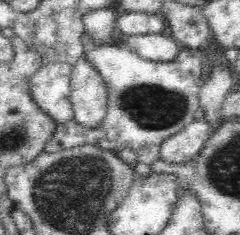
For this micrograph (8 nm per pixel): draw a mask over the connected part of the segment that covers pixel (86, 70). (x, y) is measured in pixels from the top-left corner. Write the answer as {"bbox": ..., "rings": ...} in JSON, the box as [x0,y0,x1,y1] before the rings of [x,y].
{"bbox":[71,51,110,129],"rings":[[[83,51],[74,62],[71,76],[74,121],[88,129],[100,126],[99,121],[109,110],[110,104],[102,73]]]}

